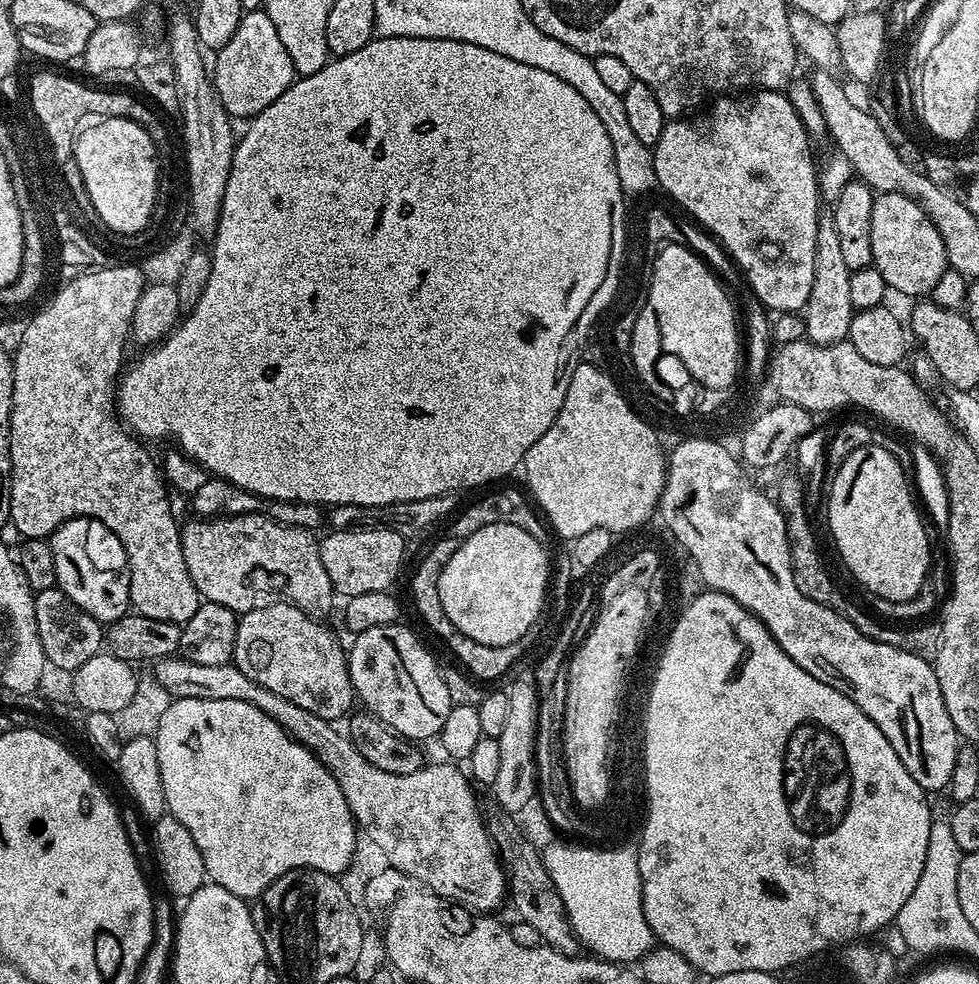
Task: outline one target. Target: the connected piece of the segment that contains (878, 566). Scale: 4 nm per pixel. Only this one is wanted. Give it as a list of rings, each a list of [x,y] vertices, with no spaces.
[[[873,442],[871,444],[862,446],[861,449],[854,450],[854,452],[850,454],[848,458],[846,458],[845,462],[842,463],[841,469],[837,472],[837,477],[830,481],[830,487],[827,489],[826,492],[826,528],[829,528],[829,530],[832,531],[832,540],[834,543],[836,543],[837,550],[840,551],[840,560],[842,563],[845,564],[846,567],[848,567],[849,574],[852,575],[853,578],[856,579],[857,582],[860,583],[866,591],[873,592],[873,597],[875,597],[876,600],[889,600],[890,602],[906,602],[907,600],[914,599],[915,596],[921,595],[921,593],[925,591],[924,579],[926,579],[928,576],[928,532],[926,529],[924,529],[924,524],[922,521],[920,521],[920,516],[922,518],[921,509],[918,507],[917,501],[914,499],[914,492],[913,489],[910,487],[909,477],[907,475],[906,477],[904,477],[903,466],[900,465],[898,461],[896,461],[895,454],[892,453],[890,449],[883,448],[883,446],[879,444],[879,442]]]

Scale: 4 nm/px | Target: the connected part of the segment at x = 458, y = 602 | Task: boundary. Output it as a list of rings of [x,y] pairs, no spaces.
[[[492,525],[485,526],[477,533],[470,534],[469,537],[461,539],[455,545],[454,551],[449,555],[446,566],[442,570],[442,578],[438,578],[438,598],[442,598],[442,610],[446,610],[446,618],[466,634],[466,638],[474,638],[474,642],[482,642],[486,646],[506,646],[513,643],[516,636],[522,636],[524,628],[529,628],[532,615],[540,608],[540,587],[542,587],[542,576],[548,570],[550,559],[544,553],[545,545],[536,541],[526,531],[512,525]]]

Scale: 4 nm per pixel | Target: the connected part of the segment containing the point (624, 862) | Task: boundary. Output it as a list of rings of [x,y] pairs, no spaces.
[[[552,844],[548,849],[543,849],[542,859],[544,869],[552,879],[552,885],[562,898],[564,912],[568,915],[577,940],[591,955],[628,966],[638,962],[654,947],[654,937],[642,910],[639,869],[633,853],[622,847],[601,846],[593,851],[584,844]]]

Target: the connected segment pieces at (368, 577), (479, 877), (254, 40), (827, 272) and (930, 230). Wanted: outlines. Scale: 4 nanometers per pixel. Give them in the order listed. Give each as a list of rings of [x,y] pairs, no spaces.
[[[383,526],[375,528],[346,528],[329,531],[325,540],[319,541],[322,554],[322,566],[326,566],[326,574],[330,574],[330,582],[341,597],[354,594],[370,594],[374,590],[389,591],[404,564],[404,547],[406,541],[394,530]]]
[[[183,655],[167,656],[165,660],[157,660],[154,664],[154,677],[165,687],[172,698],[206,698],[207,700],[237,700],[250,702],[250,706],[258,706],[274,722],[280,726],[302,746],[306,746],[334,774],[338,786],[342,786],[342,794],[346,794],[346,802],[352,815],[356,817],[359,827],[368,831],[368,836],[384,851],[387,863],[398,871],[404,872],[420,881],[424,887],[445,900],[471,910],[476,914],[492,914],[496,907],[506,900],[506,868],[502,863],[490,835],[489,825],[480,817],[480,808],[476,805],[476,796],[472,793],[474,784],[463,771],[459,772],[452,762],[444,764],[425,763],[424,767],[414,770],[414,774],[390,774],[386,770],[378,770],[352,745],[351,735],[339,732],[337,725],[331,720],[318,718],[318,714],[310,714],[310,710],[302,710],[294,702],[266,690],[254,678],[246,678],[242,670],[238,670],[235,662],[222,666],[202,666],[202,662],[190,662]]]
[[[263,10],[245,12],[238,22],[238,30],[226,46],[215,53],[216,65],[210,68],[212,84],[216,88],[216,97],[233,118],[257,116],[270,102],[282,98],[292,81],[297,79],[294,62],[290,62],[290,54],[286,54],[286,46],[278,38],[278,30],[274,30],[274,22]]]
[[[824,214],[820,217],[816,245],[814,246],[814,286],[810,288],[810,298],[802,309],[804,319],[804,336],[814,344],[837,344],[840,340],[847,340],[850,322],[854,309],[850,302],[850,274],[852,271],[846,266],[842,249],[838,242],[838,230],[834,230],[831,215]]]
[[[876,192],[874,210],[870,210],[870,246],[872,263],[888,286],[913,298],[924,298],[932,291],[942,273],[949,271],[946,246],[934,222],[906,194]]]

